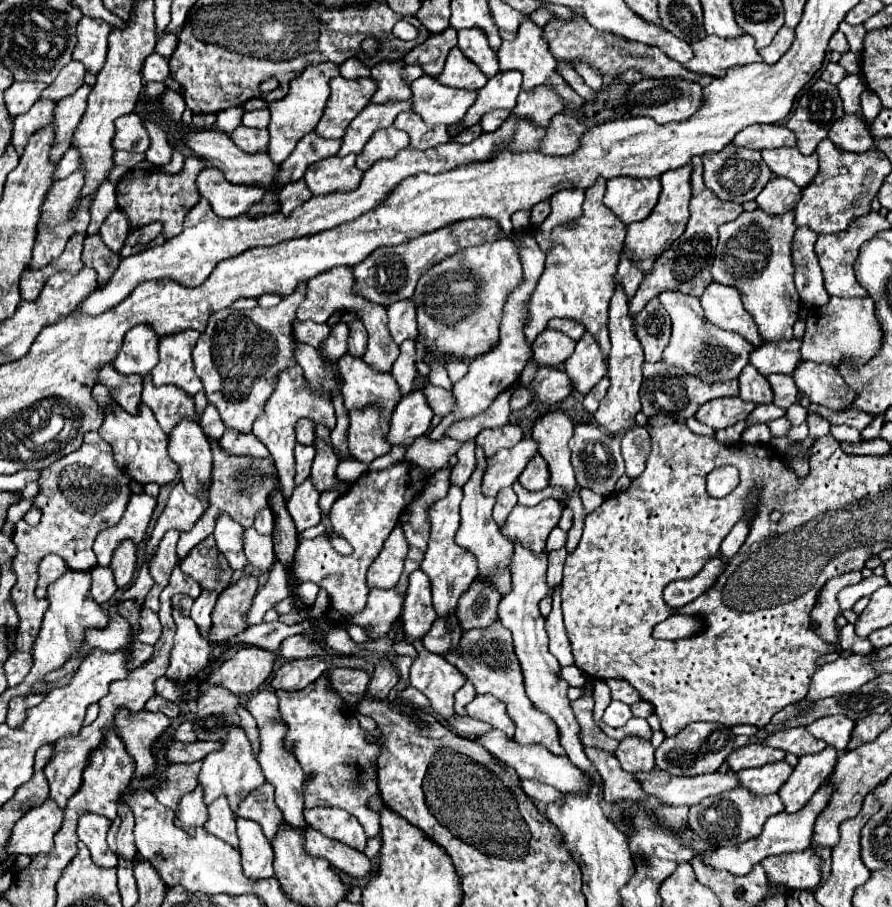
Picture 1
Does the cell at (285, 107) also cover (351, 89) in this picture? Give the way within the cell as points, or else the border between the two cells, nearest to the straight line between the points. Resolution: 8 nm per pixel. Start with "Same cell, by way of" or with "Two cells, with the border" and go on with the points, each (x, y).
Two cells, with the border (315, 131), (318, 122), (320, 122), (320, 120), (322, 119), (323, 111), (326, 107), (326, 102), (330, 97), (330, 80), (338, 76)

